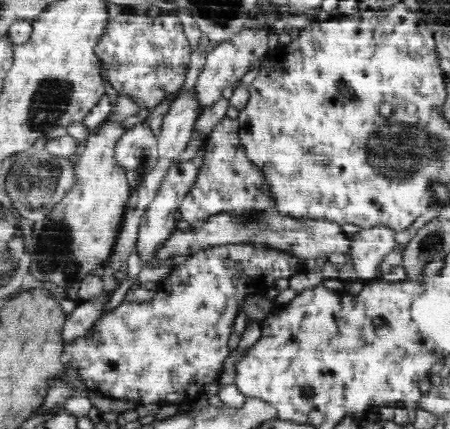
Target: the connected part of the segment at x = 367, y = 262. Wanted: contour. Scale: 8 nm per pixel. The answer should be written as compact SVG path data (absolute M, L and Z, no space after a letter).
M378 222L378 224L370 226L370 228L362 228L360 232L353 236L354 244L352 244L351 256L358 276L355 280L361 280L365 283L373 281L376 277L378 264L384 260L385 256L398 248L398 230L389 224Z

